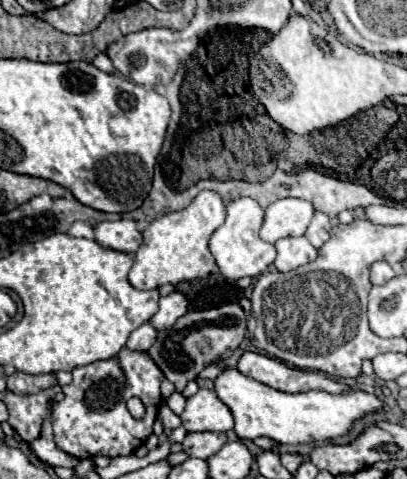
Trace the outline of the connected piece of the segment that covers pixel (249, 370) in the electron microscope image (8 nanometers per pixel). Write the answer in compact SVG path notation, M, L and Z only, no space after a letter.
M243 352L243 356L237 362L237 370L257 382L263 382L275 390L289 394L309 392L309 390L323 390L323 392L345 390L343 382L331 380L325 374L311 370L297 370L257 352Z

